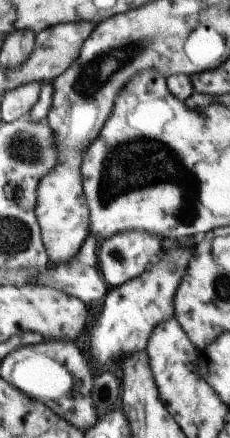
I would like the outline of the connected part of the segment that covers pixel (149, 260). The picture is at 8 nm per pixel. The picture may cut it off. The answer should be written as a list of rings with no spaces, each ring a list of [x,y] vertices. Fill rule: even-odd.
[[[131,230],[120,232],[120,234],[102,241],[98,250],[98,257],[101,272],[107,284],[111,288],[117,288],[143,275],[163,252],[163,238],[155,233]]]

